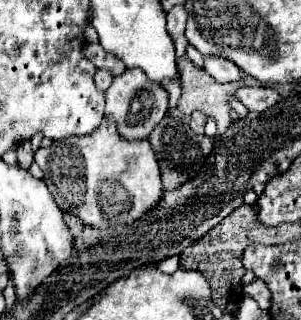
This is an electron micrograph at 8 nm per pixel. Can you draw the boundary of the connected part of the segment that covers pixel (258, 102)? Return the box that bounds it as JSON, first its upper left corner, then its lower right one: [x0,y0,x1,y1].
[236,87,280,113]

